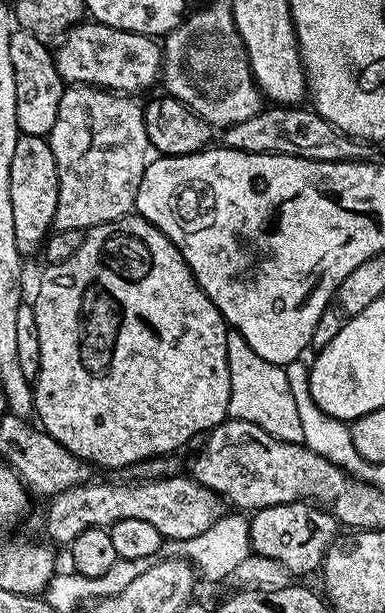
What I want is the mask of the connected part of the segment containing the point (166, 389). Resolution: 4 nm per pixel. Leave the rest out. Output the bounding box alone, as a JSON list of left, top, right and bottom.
[33,213,230,469]

